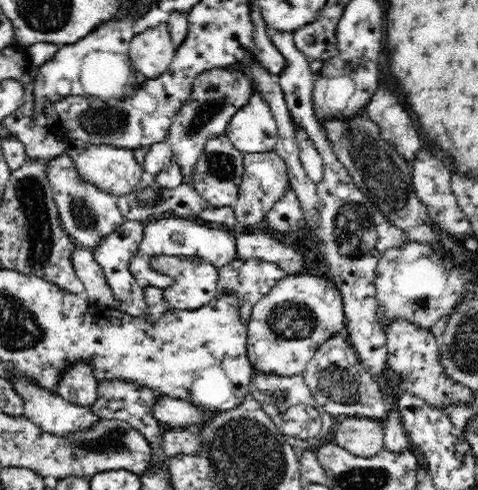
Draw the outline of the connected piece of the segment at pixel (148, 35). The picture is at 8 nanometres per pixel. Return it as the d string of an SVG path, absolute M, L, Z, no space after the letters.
M159 23L135 34L129 45L132 68L142 72L146 79L158 78L166 72L177 49L167 23Z

